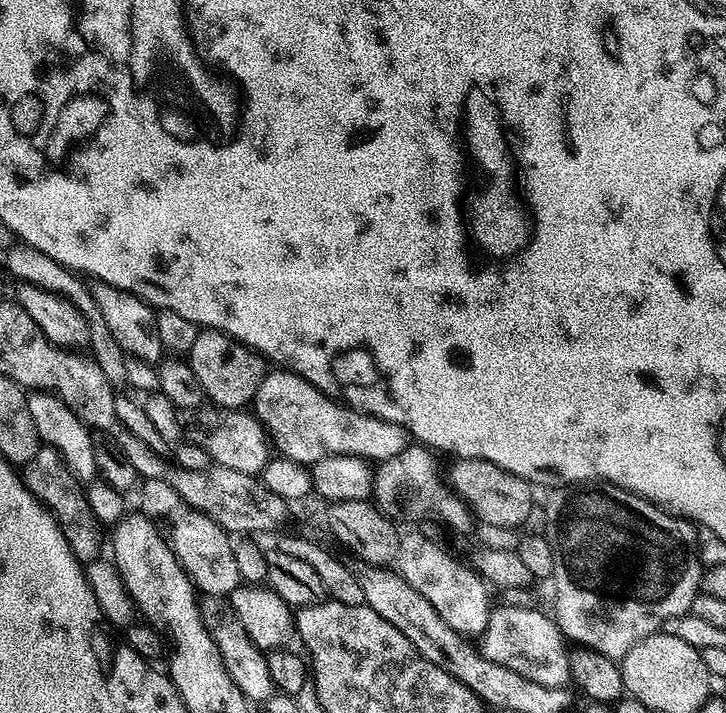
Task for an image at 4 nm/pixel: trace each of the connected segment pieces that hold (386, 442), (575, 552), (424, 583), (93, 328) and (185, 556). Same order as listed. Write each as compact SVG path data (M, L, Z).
M287 370L265 371L256 391L254 415L267 432L273 449L305 466L327 456L357 456L369 462L389 460L410 443L408 431L402 426L357 412Z
M581 482L575 486L557 487L553 492L556 493L548 500L548 509L544 512L544 528L542 528L542 535L546 537L548 545L552 548L551 615L556 621L556 627L560 629L561 636L571 641L573 645L589 648L598 654L606 654L610 659L619 662L624 659L630 646L634 646L639 640L651 636L654 632L661 631L667 620L672 620L675 616L683 616L691 609L694 598L700 592L700 577L702 575L697 525L693 524L691 520L683 520L681 516L665 512L663 508L659 508L657 504L651 504L638 493L619 488L616 484Z
M418 532L410 538L400 538L392 566L408 585L434 606L439 617L456 632L466 636L478 636L484 632L490 611L489 589L479 573L469 565L467 567L456 560L440 545Z
M23 242L13 243L12 247L3 253L2 260L4 260L5 270L13 276L13 281L21 284L33 284L42 290L50 290L54 294L74 302L74 306L78 306L78 310L82 310L82 314L88 323L88 339L90 341L90 355L92 359L95 360L96 365L102 370L102 374L106 374L106 378L112 385L127 385L126 362L129 357L124 352L122 346L114 340L113 334L110 334L110 329L106 326L102 311L92 296L91 289L86 284L85 286L83 284L85 281L77 273L73 272L71 268L62 266L62 262L54 262L54 258L50 258L50 254L42 254L42 250L34 250L34 246Z
M187 506L181 507L171 517L172 536L170 532L170 543L182 570L192 580L197 593L204 596L217 598L227 597L235 588L241 584L238 574L238 562L234 562L232 553L233 537L224 531L214 518Z

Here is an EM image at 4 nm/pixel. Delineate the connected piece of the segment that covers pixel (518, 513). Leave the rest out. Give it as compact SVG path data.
M478 458L457 459L450 475L450 487L459 494L471 508L473 516L481 525L489 524L492 528L512 528L520 524L532 512L533 485L528 481Z

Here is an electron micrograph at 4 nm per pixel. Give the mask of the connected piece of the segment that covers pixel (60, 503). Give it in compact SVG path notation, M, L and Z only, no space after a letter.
M41 446L38 454L29 464L23 465L22 479L24 485L33 492L40 503L52 513L58 522L74 558L82 566L101 559L100 547L105 547L106 540L100 537L102 525L98 518L94 518L94 510L90 510L90 502L84 493L85 485L77 480L76 476L66 466L64 459L58 454L58 450L47 446Z

